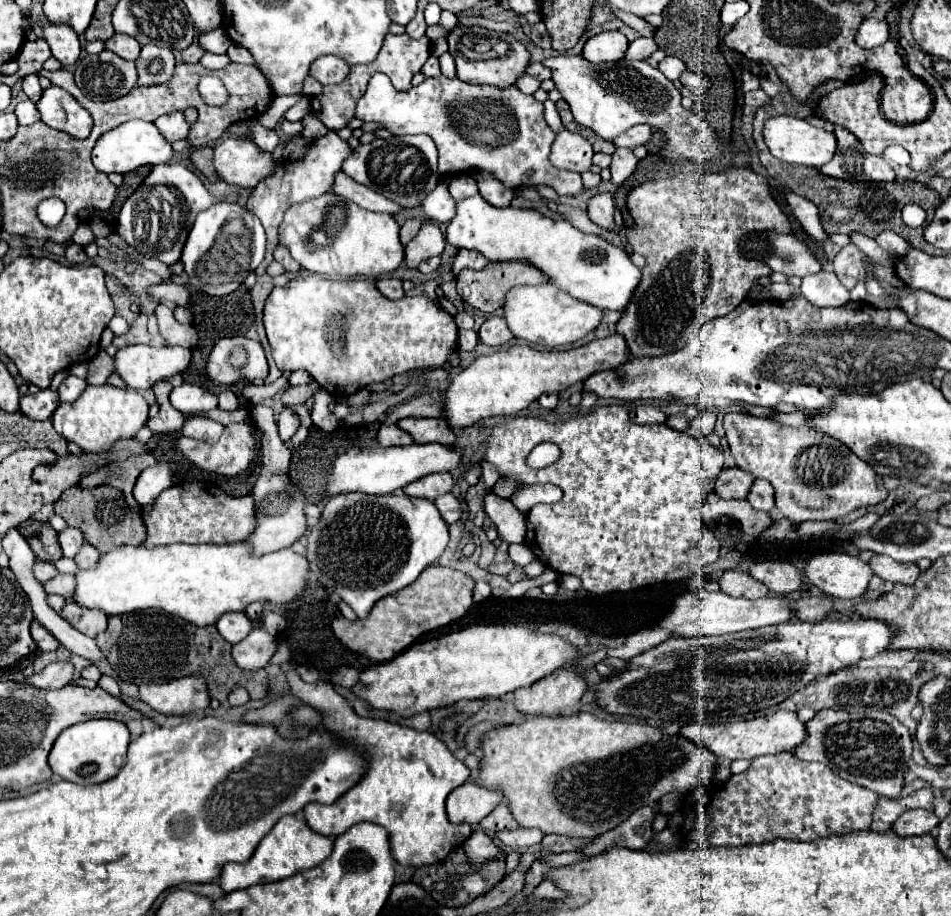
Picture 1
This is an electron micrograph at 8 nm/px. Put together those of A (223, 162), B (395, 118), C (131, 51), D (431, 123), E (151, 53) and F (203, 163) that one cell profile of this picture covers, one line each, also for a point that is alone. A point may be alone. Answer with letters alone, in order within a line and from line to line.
A
B D
C
E
F

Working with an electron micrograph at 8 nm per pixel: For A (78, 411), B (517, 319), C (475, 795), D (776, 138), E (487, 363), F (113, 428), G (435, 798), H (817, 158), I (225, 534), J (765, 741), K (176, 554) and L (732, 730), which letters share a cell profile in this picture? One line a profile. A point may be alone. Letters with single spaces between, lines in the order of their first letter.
A F
B
C
D H
E
G
I
J L
K

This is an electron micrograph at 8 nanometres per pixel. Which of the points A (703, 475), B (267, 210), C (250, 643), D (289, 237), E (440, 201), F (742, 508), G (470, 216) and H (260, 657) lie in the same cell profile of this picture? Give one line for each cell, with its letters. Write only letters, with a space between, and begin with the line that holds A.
A
B
C H
D
E
F
G

